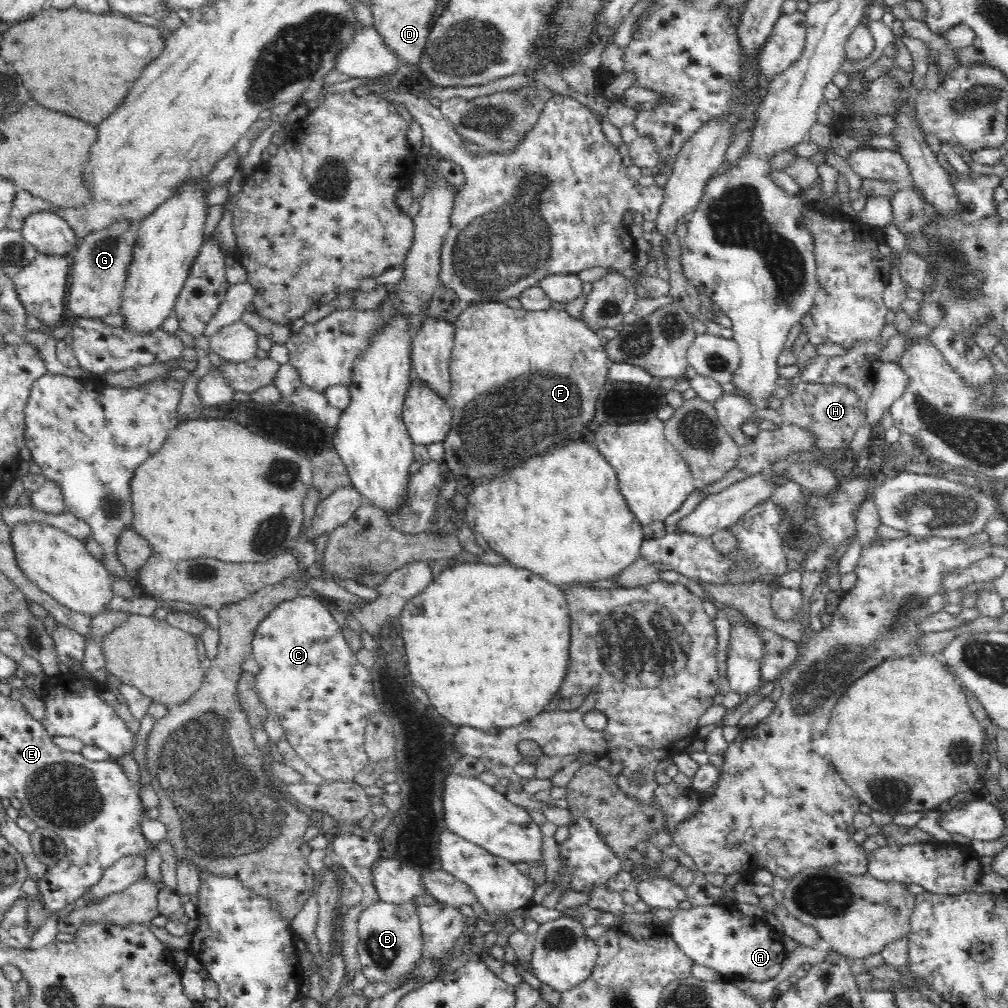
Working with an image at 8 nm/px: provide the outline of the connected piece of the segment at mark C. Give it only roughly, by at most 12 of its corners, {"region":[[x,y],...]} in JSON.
{"region":[[327,602],[258,624],[258,693],[326,782],[370,763],[380,703]]}

